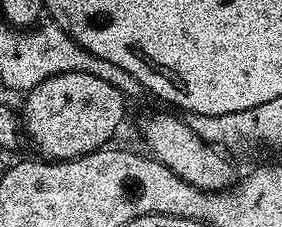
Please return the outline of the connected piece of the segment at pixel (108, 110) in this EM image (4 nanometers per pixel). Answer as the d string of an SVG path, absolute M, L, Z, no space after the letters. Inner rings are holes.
M84 72L45 78L45 82L26 93L24 100L27 101L21 107L21 119L26 139L47 162L76 160L78 156L108 147L123 124L123 111L129 107L117 86L109 86L105 78L93 78L93 74Z

